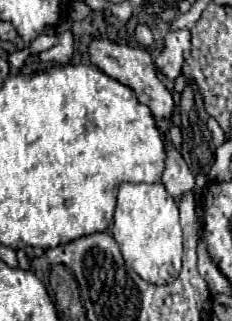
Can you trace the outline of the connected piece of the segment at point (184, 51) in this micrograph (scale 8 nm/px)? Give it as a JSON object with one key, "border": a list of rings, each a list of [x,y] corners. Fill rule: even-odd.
{"border":[[[169,30],[165,36],[165,50],[155,58],[155,68],[164,77],[175,80],[181,74],[183,62],[190,57],[190,51],[190,31]]]}

